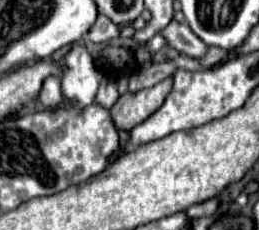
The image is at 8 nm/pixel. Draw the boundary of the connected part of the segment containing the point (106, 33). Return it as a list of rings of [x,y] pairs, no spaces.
[[[98,16],[96,24],[88,30],[86,38],[92,42],[108,42],[110,38],[116,38],[120,34],[120,26],[116,26],[114,22],[108,20],[108,16]]]

